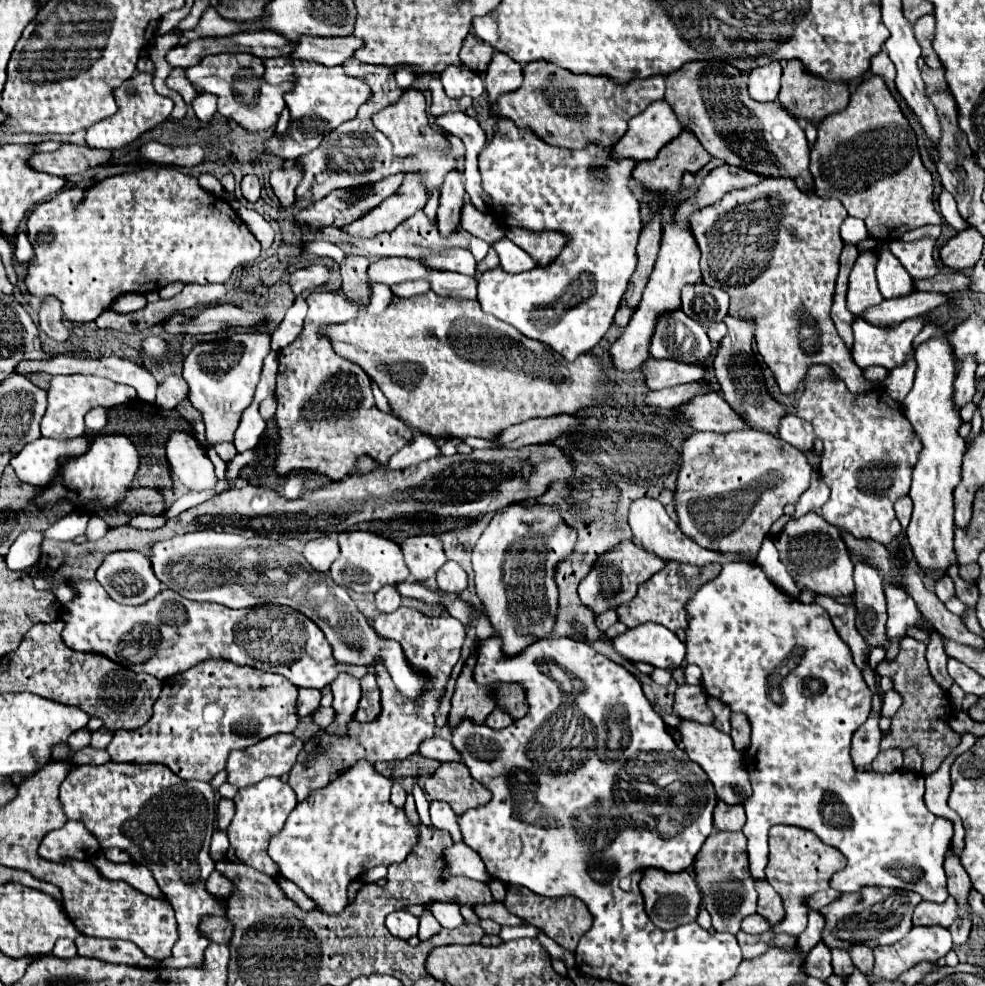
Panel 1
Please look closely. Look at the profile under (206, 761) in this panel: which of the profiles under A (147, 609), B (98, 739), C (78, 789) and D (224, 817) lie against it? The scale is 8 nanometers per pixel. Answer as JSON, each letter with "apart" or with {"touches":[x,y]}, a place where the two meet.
{"A":{"touches":[237,664]},"B":{"touches":[111,739]},"C":{"touches":[165,766]},"D":"apart"}

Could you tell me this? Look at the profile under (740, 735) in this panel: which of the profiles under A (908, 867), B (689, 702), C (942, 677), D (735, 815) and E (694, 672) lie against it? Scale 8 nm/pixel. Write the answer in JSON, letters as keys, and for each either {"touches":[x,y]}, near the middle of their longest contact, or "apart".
{"A":{"touches":[750,726]},"B":"apart","C":"apart","D":"apart","E":"apart"}

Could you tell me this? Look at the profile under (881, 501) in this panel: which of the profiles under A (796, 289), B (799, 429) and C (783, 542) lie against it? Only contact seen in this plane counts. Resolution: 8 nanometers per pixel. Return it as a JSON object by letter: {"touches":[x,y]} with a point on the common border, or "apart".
{"A":{"touches":[838,379]},"B":{"touches":[808,421]},"C":{"touches":[826,520]}}

